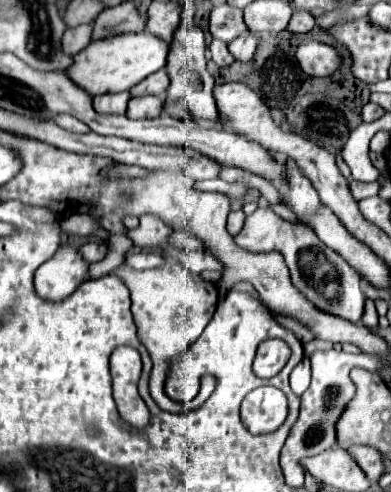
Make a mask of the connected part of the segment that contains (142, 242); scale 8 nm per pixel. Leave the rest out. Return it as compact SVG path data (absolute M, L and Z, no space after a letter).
M140 216L140 224L134 230L126 230L126 236L132 240L134 246L140 248L152 248L152 246L162 246L172 234L170 228L166 228L156 216Z

